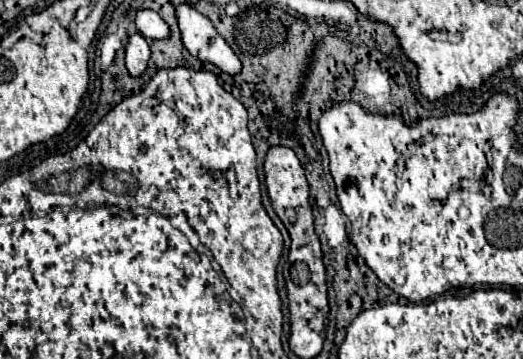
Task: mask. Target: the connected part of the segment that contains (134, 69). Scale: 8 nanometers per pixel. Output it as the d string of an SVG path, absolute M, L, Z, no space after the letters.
M133 34L125 48L125 60L127 60L125 66L127 66L129 76L133 76L133 78L143 76L143 72L147 70L147 64L149 64L149 56L151 56L151 50L149 50L147 40L141 34Z

